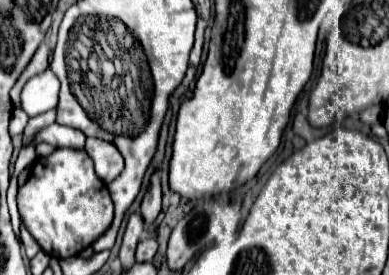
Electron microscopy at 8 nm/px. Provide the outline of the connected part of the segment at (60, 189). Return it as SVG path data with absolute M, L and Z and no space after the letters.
M57 149L33 163L31 175L17 191L19 217L41 249L55 259L79 255L107 231L114 217L114 205L105 183L95 175L85 151Z

